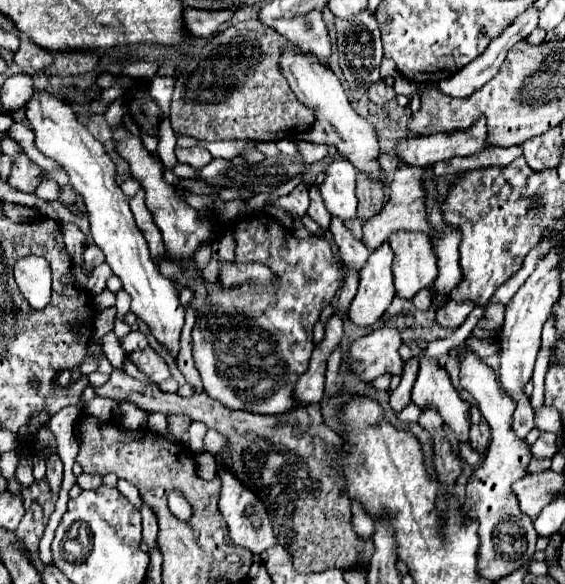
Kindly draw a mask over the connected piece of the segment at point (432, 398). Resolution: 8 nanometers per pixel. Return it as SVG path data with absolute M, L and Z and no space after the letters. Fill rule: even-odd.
M419 354L419 370L413 384L411 402L419 408L435 406L445 424L455 432L457 440L469 440L469 404L461 400L449 380L447 370L439 366L437 358Z

